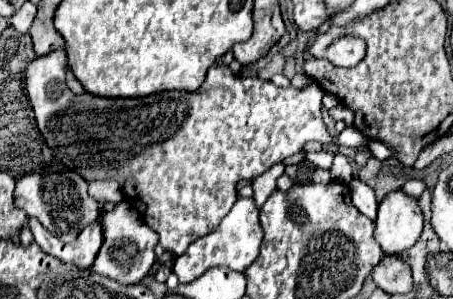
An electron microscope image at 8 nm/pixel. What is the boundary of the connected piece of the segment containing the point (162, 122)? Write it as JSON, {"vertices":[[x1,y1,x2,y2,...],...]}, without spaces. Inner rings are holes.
{"vertices":[[57,49,45,57,37,57,35,61,31,61,27,65,27,93,29,93,29,101,31,101,31,107,35,111,35,121,37,121,37,127,41,131,41,135,45,137,47,145,55,151,55,157,65,163,65,167,69,167,71,171,77,171,87,183,91,181,99,181,99,179,115,179,123,191,125,191,125,183,129,181,133,187,131,191,127,189,127,197,129,197,129,203,139,211,139,215,145,219,145,223,155,229,159,233,159,245,165,249,165,251,171,251,173,255,183,255,187,251,187,247,199,239,199,237,205,237,209,235,209,231,215,231,217,229,217,223,221,223,221,219,229,213,229,209,233,207,235,203,235,183,239,179,255,179,259,177,263,171,267,171,271,165,275,163,283,163,289,155,295,155,303,149,303,145,307,141,319,141,321,145,343,145,348,147,357,148,361,145,368,143,368,138,364,136,355,127,346,127,337,137,333,139,333,135,329,135,325,123,323,123,323,117,321,117,321,97,323,97,323,91,321,87,317,85,309,85,305,89,295,89,295,87,287,87,287,89,281,89,281,87,275,87,271,81,263,81,263,79,243,79,239,75,233,75,229,67,225,65,213,65,209,71,207,71,207,77,203,81,203,85,189,93,189,91,163,91,163,93,155,93,155,95,149,95,149,97,135,97,135,99,123,99,123,97,117,97,117,99,111,99,111,97,95,97,91,93,81,93,81,95,75,95,71,93,71,89,67,87,65,83,65,53,63,49],[147,147,157,147,153,153,149,155,141,155]]}

